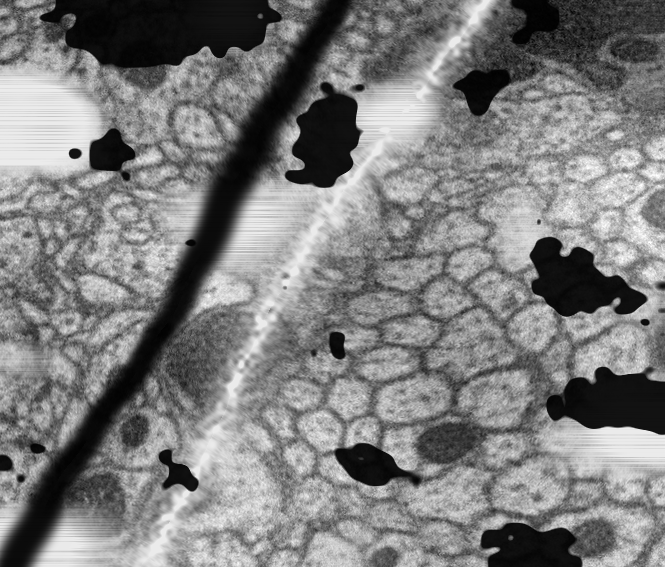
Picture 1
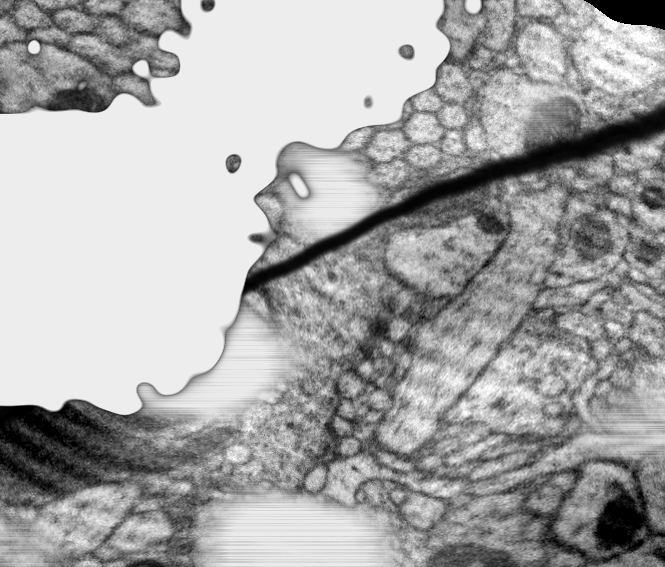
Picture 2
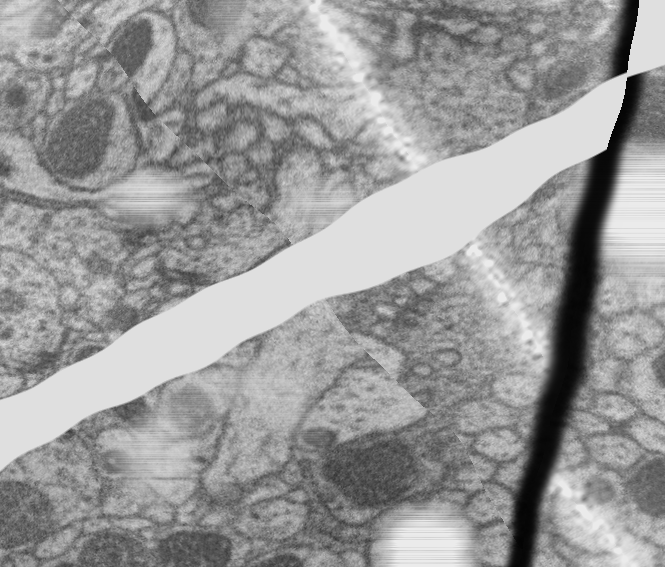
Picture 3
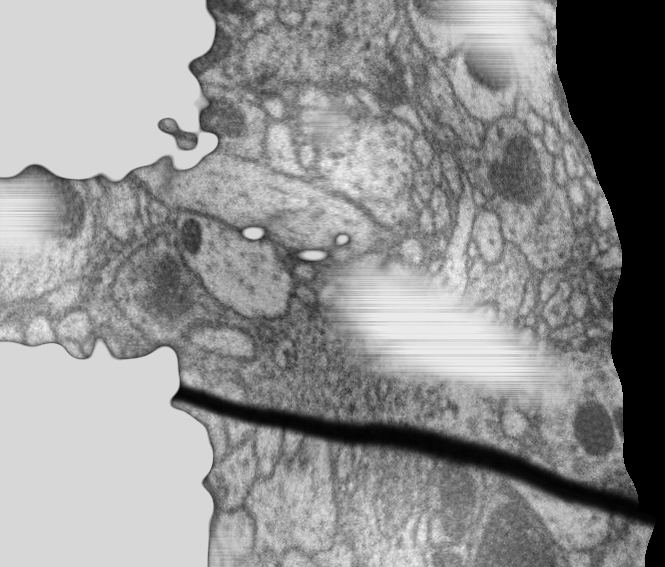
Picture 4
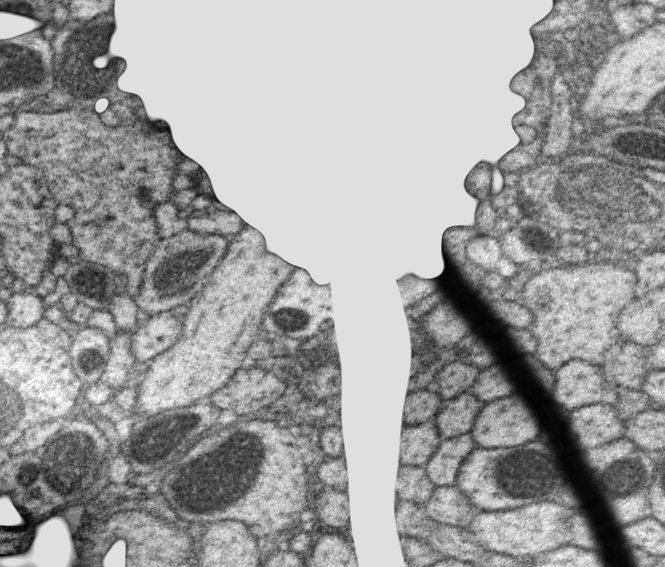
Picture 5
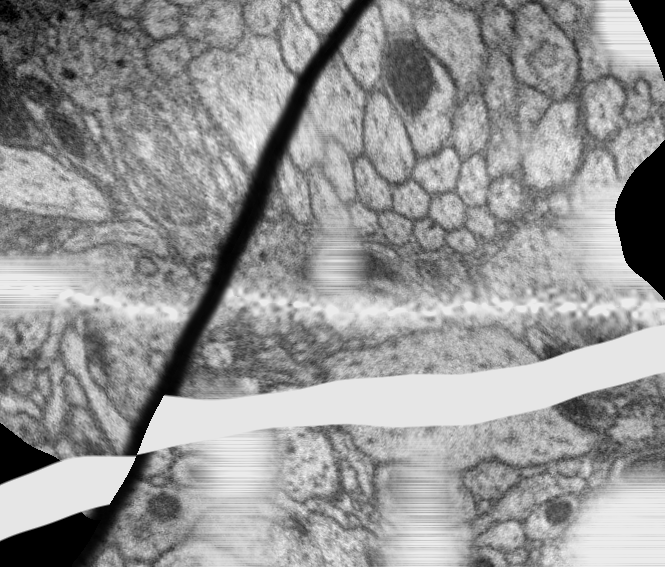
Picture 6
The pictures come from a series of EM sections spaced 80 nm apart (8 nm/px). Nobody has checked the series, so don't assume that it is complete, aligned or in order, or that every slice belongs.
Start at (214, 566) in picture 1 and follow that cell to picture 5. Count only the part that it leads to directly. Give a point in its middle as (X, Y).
(227, 547)

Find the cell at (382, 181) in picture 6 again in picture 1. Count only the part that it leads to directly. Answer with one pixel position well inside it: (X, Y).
(391, 363)

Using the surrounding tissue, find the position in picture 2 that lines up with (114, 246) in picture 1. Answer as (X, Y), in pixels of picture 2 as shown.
(569, 370)

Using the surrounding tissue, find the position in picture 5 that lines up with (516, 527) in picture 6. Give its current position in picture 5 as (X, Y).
(104, 326)

